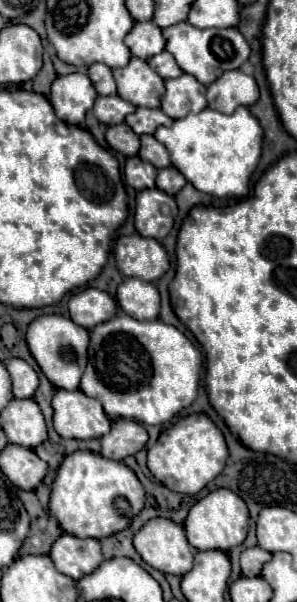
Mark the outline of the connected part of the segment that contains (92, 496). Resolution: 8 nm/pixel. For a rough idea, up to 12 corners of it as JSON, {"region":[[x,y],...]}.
{"region":[[78,450],[50,494],[60,528],[100,540],[128,528],[144,486],[124,462]]}

